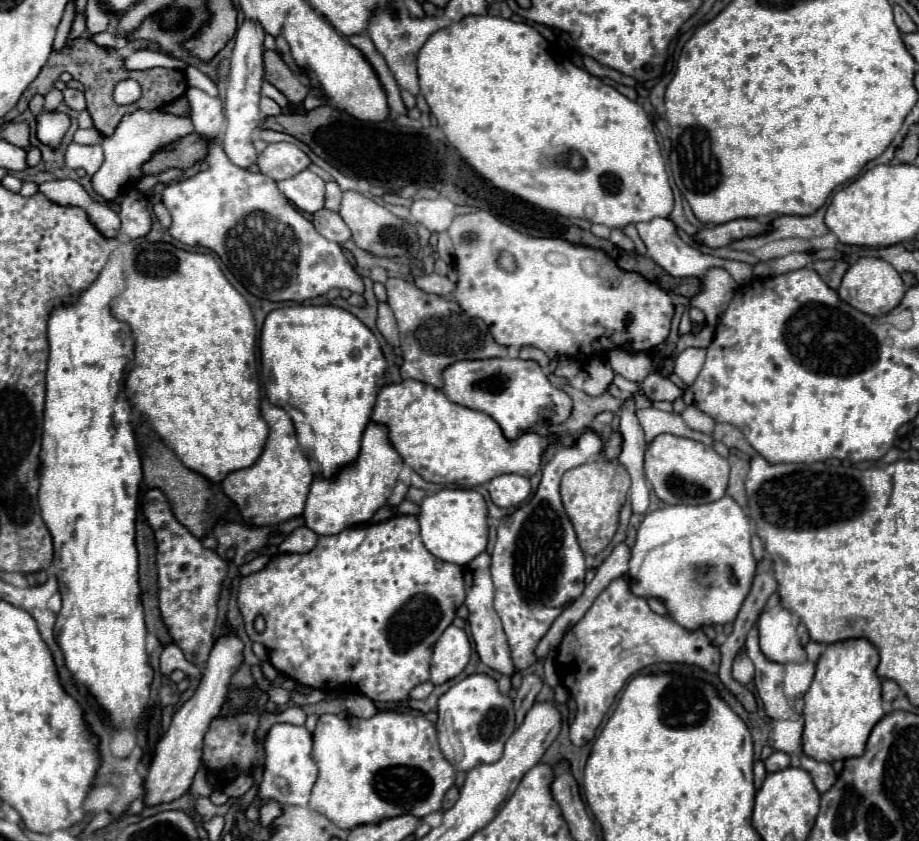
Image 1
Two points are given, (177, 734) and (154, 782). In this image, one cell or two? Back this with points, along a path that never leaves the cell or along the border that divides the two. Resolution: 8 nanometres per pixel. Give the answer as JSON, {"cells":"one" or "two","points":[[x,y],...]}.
{"cells":"one","points":[[161,753]]}

